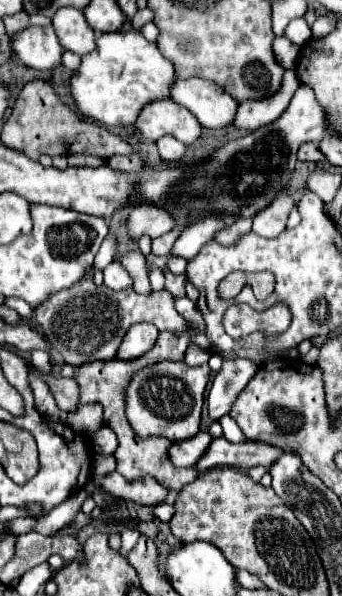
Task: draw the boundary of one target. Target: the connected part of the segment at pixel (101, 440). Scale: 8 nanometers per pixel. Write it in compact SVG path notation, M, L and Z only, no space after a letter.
M102 426L94 436L92 436L92 446L94 446L94 452L100 452L100 454L112 454L118 446L116 442L116 434L108 428L108 426Z

